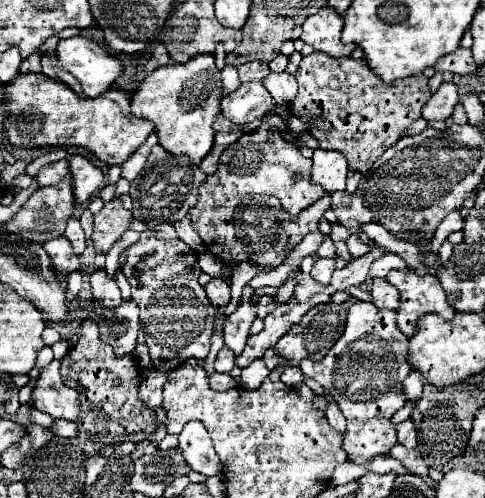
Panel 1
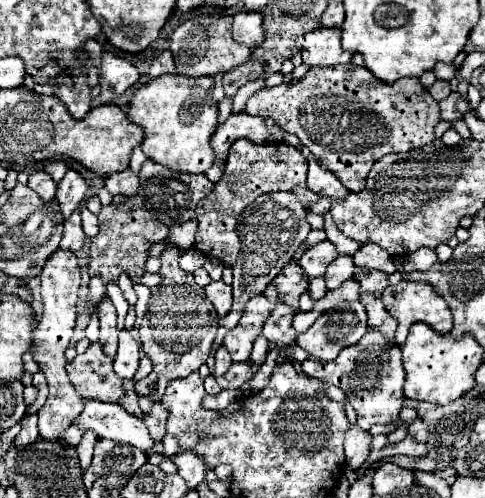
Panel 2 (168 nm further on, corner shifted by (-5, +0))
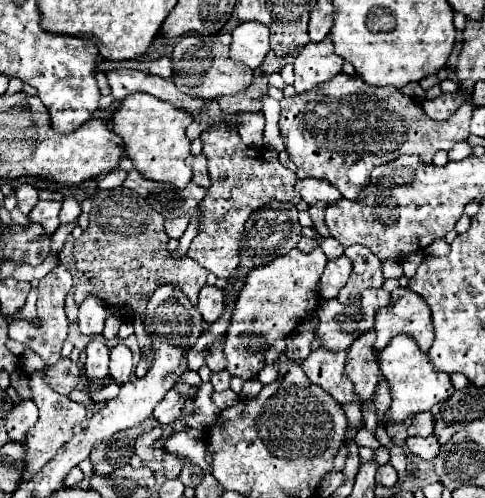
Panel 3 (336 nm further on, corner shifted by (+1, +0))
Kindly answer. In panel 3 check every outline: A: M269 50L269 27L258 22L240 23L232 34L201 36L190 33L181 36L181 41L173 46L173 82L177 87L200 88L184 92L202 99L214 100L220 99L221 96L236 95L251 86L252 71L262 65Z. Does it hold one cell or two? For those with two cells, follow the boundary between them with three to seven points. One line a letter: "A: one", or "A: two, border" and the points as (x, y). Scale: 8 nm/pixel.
A: two, border (231, 34), (228, 48), (229, 57), (233, 61), (243, 63), (253, 70)

